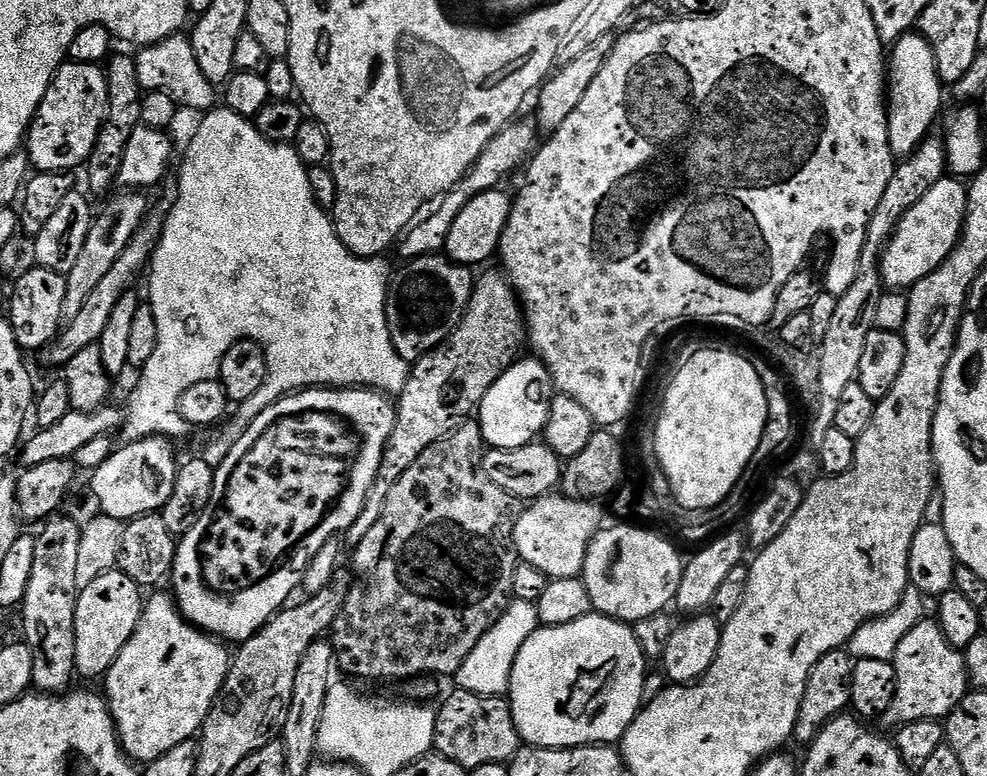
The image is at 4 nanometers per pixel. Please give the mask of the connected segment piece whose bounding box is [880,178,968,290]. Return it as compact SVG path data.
M945 178L904 215L897 226L892 241L880 258L880 273L884 284L892 290L907 290L922 278L930 275L960 243L964 218L968 215L968 190L962 183Z

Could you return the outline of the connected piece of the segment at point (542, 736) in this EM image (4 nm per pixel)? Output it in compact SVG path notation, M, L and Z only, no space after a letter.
M589 614L578 618L578 622L570 622L566 626L537 627L536 632L530 634L526 642L522 642L522 650L518 650L518 658L514 658L514 670L510 674L510 686L506 693L506 699L514 718L514 726L518 730L521 741L537 750L580 750L585 746L615 745L624 739L630 722L634 722L634 718L645 703L644 667L646 667L646 661L642 654L642 646L638 646L635 631L622 620L611 620L609 616Z

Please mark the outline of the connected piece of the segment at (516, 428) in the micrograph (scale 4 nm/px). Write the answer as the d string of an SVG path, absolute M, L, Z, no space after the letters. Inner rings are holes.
M521 358L486 390L486 398L482 405L482 427L484 443L489 449L521 448L533 443L543 433L548 421L548 411L552 405L554 385L552 376L539 358Z

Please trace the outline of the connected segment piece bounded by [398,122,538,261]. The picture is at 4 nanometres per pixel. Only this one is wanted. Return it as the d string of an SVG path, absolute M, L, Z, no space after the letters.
M513 122L507 128L502 129L490 141L488 149L478 157L475 166L451 190L439 197L438 203L435 205L435 208L437 207L436 212L430 213L428 217L425 215L423 218L417 219L407 229L406 235L398 244L398 249L400 248L405 261L416 260L419 256L430 256L439 253L445 247L447 234L450 233L450 228L458 214L462 213L462 208L476 195L495 189L500 184L499 180L503 176L510 175L520 163L521 167L533 155L538 144L538 139L536 140L537 129L531 123L529 123L530 125L520 123Z

